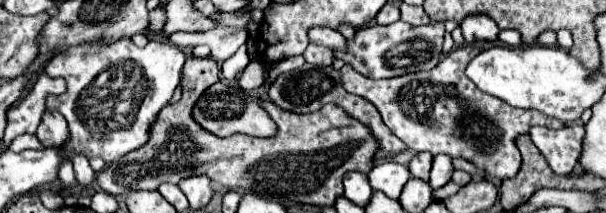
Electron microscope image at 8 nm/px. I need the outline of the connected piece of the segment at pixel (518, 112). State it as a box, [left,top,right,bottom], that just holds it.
[342,45,562,177]

